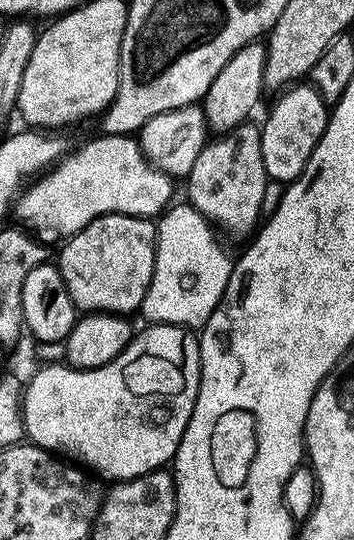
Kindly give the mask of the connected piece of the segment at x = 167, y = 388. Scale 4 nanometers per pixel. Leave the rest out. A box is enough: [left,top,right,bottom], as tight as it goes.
[23,324,201,483]

